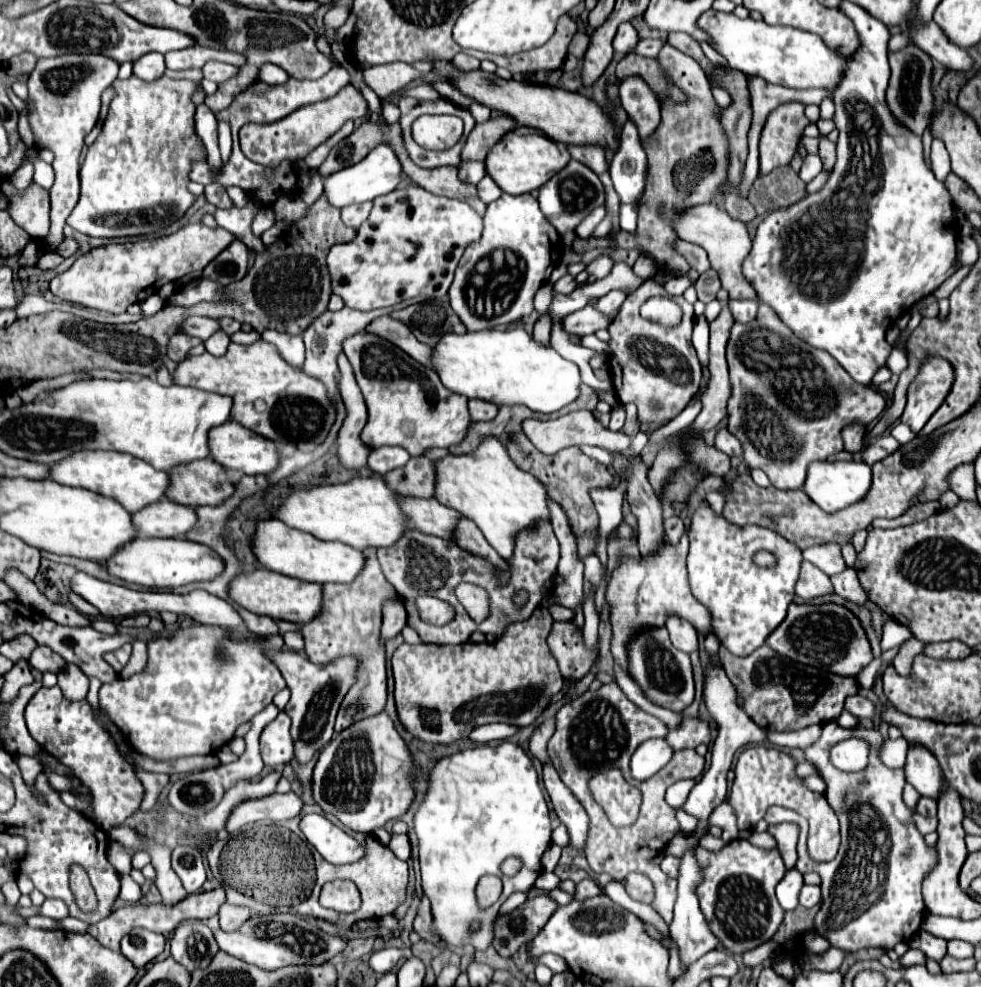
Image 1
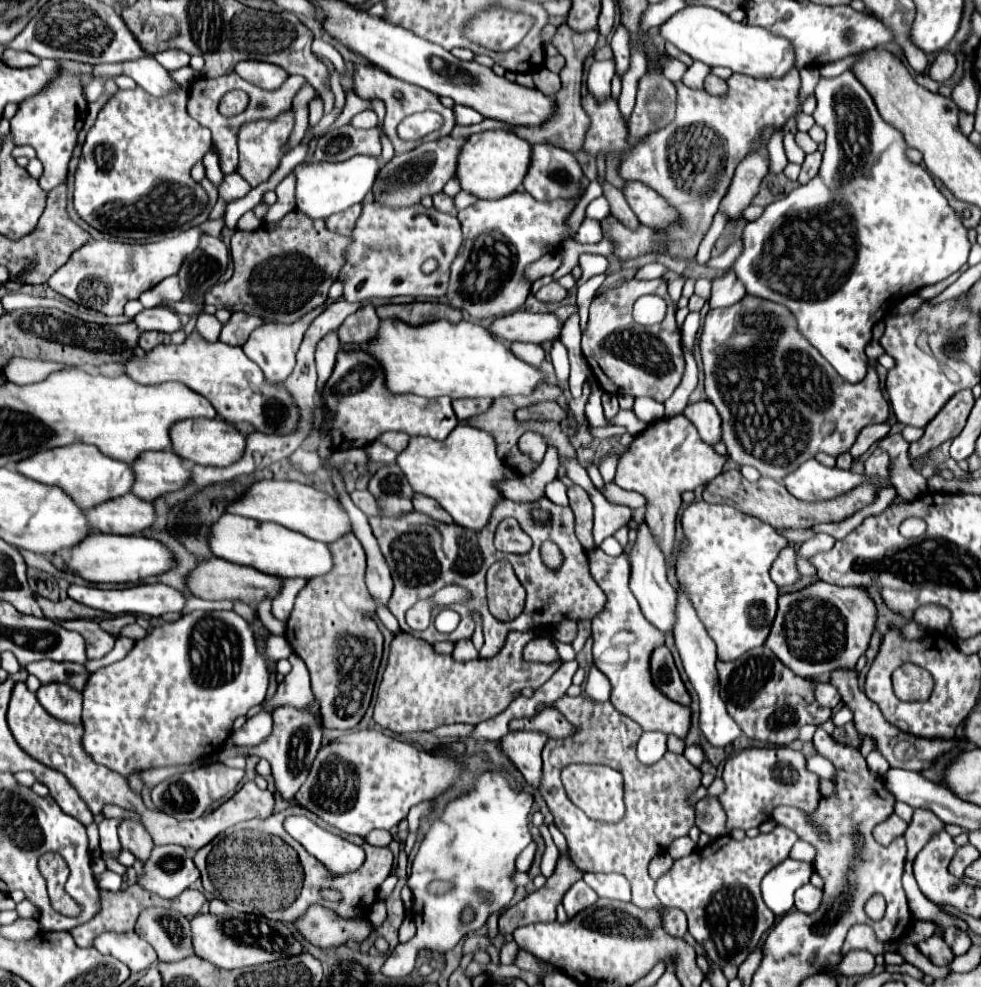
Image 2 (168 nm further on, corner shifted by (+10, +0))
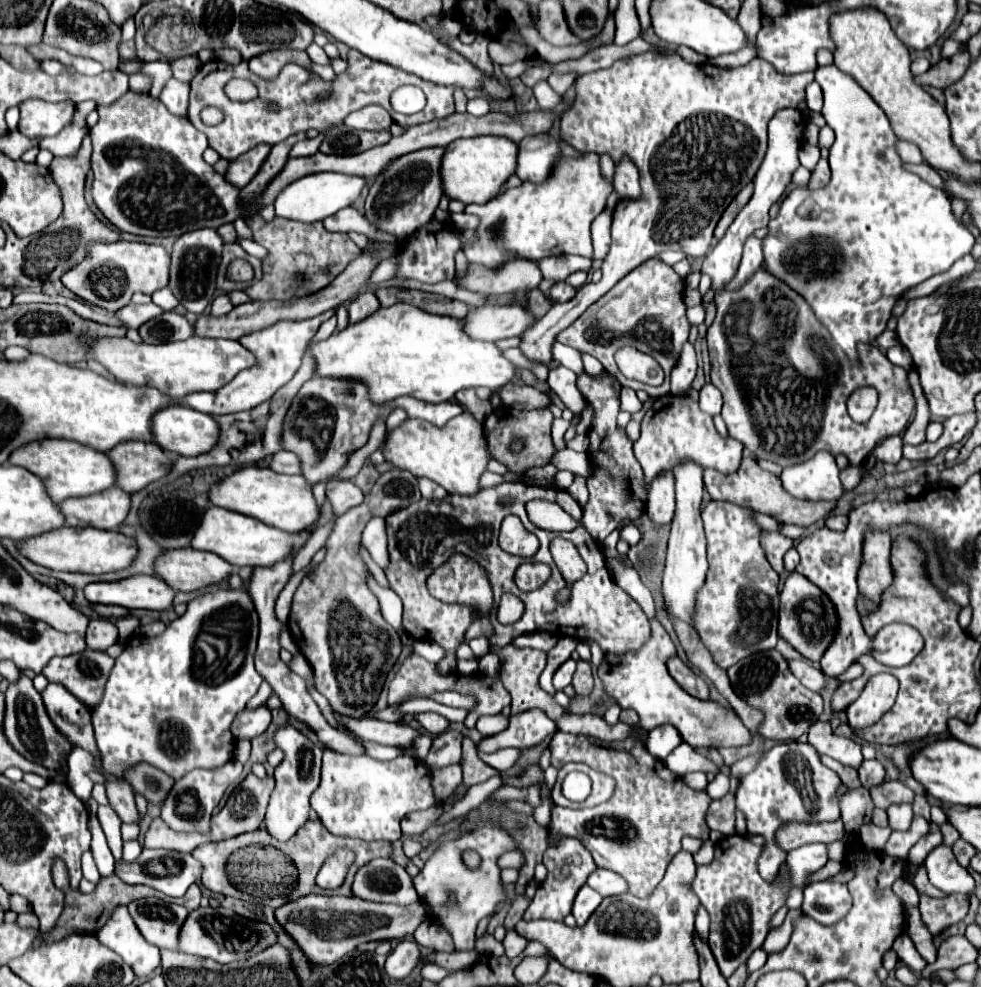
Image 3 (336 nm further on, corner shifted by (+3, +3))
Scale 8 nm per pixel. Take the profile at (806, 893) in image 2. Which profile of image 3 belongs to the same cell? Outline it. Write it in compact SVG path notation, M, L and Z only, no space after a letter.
M838 881L812 883L804 891L802 911L822 925L838 923L852 907L848 887Z

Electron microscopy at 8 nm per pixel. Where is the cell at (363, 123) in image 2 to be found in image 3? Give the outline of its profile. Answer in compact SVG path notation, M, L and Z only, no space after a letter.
M364 107L350 113L344 119L344 125L352 129L362 129L362 131L382 131L382 129L390 129L392 117L382 107Z

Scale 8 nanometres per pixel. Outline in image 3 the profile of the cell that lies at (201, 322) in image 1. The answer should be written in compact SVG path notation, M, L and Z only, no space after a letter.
M128 303L126 307L122 307L122 309L116 311L116 317L120 319L120 323L122 323L124 327L138 329L138 325L142 325L142 323L158 317L160 313L162 313L162 309L160 309L158 305L154 305L154 303L150 303L150 305Z

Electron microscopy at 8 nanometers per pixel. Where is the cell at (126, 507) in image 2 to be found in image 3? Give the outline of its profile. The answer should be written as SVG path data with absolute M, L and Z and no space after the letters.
M118 487L88 497L68 497L58 503L66 525L70 527L96 527L114 531L118 529L130 509L130 495Z

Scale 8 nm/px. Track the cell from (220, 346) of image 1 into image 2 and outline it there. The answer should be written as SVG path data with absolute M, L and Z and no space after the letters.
M203 312L203 314L199 314L199 318L197 318L195 330L203 336L203 340L207 340L207 342L217 342L217 340L219 340L219 332L221 332L221 322L219 322L213 314Z

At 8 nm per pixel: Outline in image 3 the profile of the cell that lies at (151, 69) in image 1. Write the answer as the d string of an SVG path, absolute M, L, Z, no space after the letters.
M172 77L164 85L164 89L160 93L160 101L168 107L168 111L172 115L186 119L188 117L188 91L190 91L188 83L182 83L182 81Z

